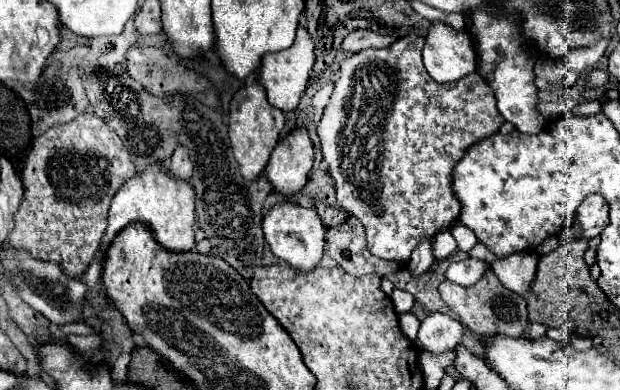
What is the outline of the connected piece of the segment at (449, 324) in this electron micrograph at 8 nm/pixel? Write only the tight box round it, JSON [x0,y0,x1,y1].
[416,312,462,354]

